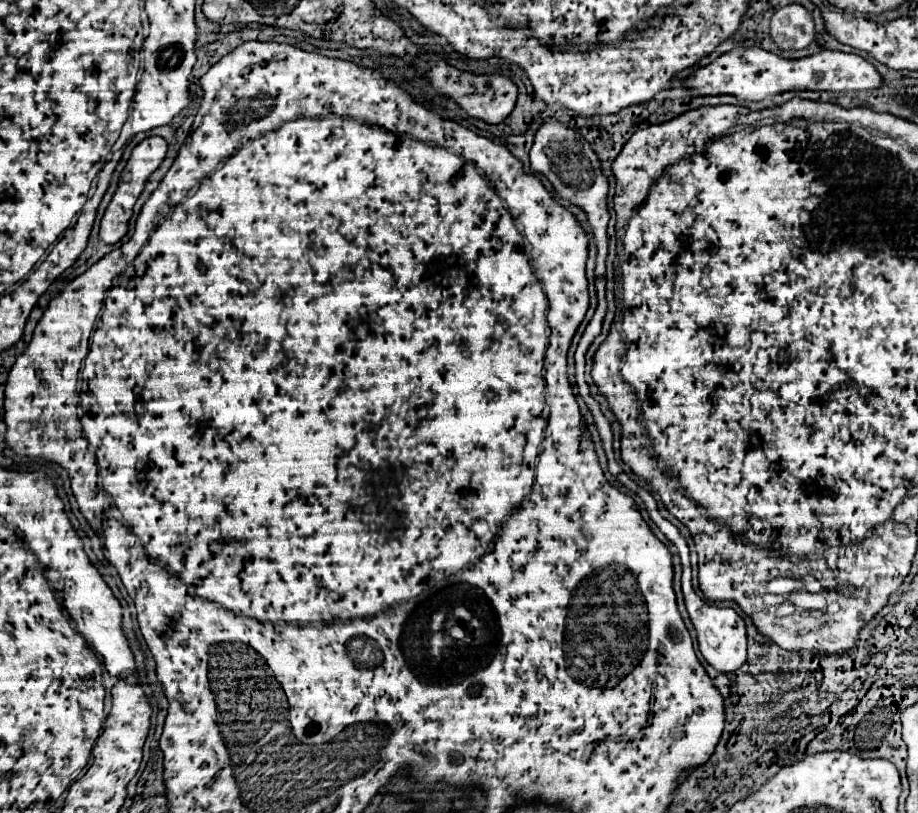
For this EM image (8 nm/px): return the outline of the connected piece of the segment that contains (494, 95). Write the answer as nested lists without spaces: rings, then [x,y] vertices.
[[[448,65],[434,67],[428,75],[428,81],[440,95],[446,95],[454,103],[458,103],[470,117],[476,117],[484,123],[502,123],[514,109],[518,95],[516,85],[502,75],[472,75],[472,73],[462,73]]]

